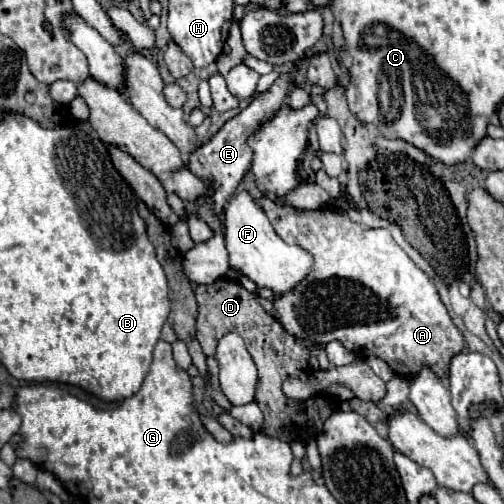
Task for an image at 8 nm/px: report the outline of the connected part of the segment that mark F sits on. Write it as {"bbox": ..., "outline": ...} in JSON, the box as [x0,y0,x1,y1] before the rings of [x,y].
{"bbox":[224,192,314,296],"outline":[[[240,192],[228,200],[224,210],[224,238],[226,250],[230,254],[230,266],[244,276],[248,276],[258,286],[270,288],[274,294],[282,296],[298,286],[314,268],[314,258],[308,250],[296,244],[286,244],[272,224],[268,222],[262,208],[250,198],[248,192]]]}

